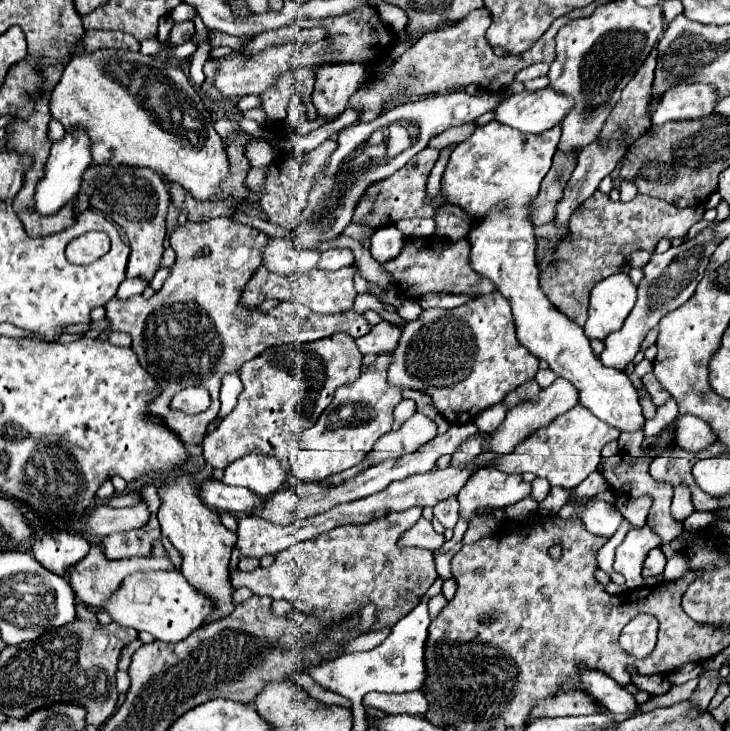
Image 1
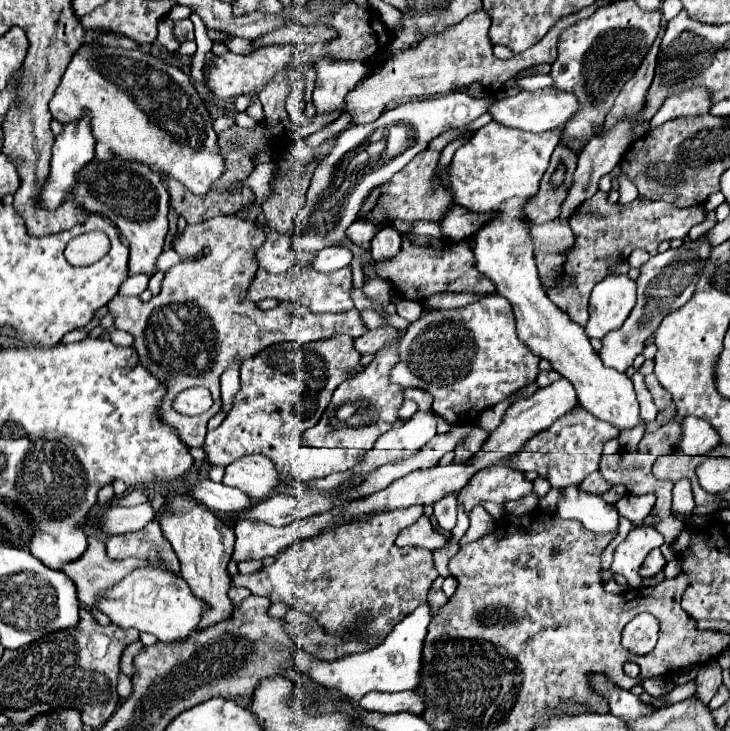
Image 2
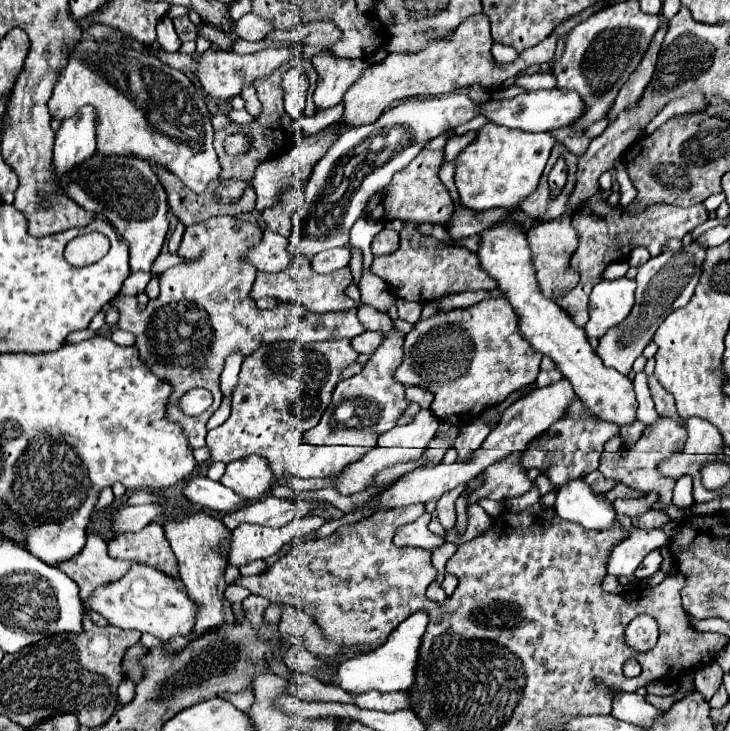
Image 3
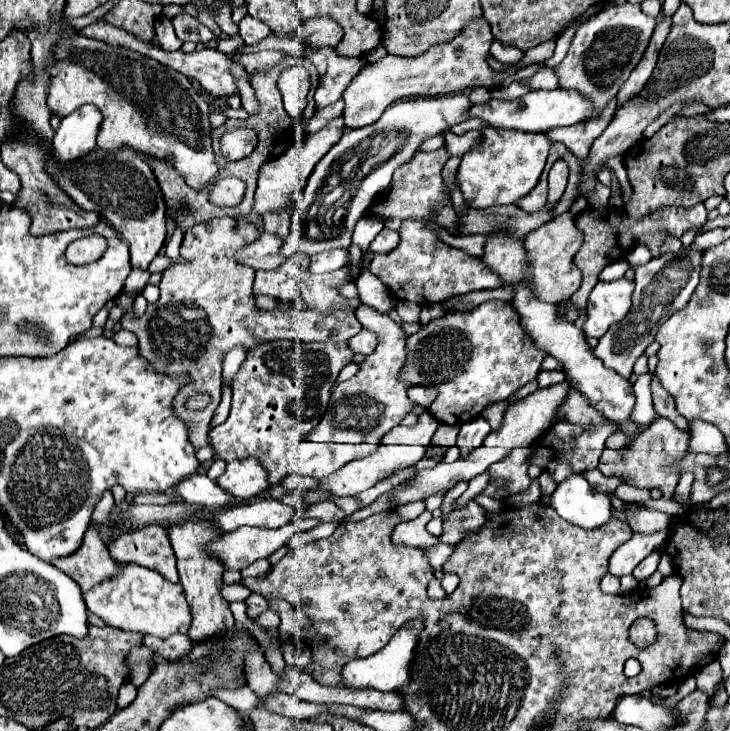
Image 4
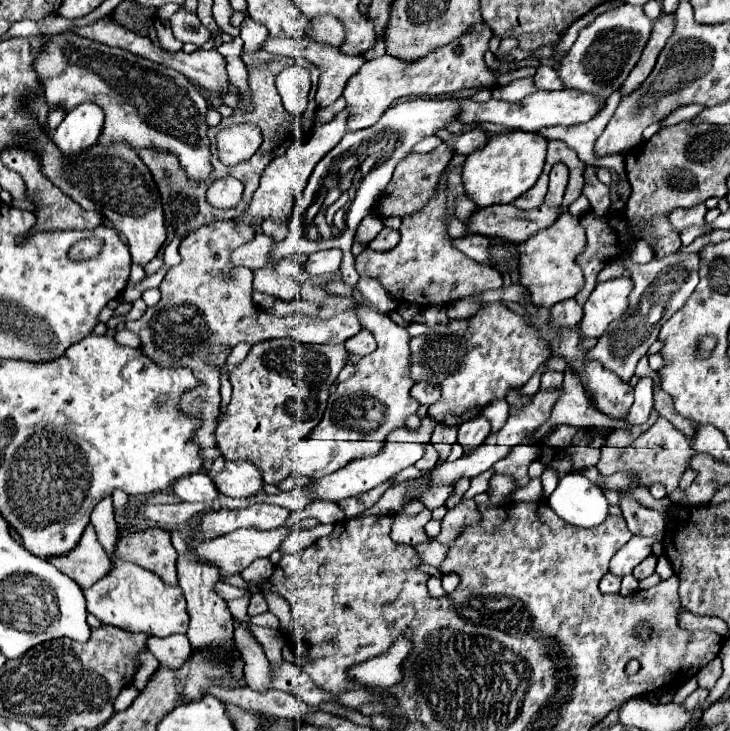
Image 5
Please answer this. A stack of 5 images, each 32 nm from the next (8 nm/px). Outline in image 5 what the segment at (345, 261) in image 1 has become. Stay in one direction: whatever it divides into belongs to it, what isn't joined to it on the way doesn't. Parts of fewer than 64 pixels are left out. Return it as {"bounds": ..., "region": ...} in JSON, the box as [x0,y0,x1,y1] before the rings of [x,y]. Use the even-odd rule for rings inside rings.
{"bounds":[306,250,342,274],"region":[[[322,250],[316,252],[312,256],[308,256],[306,262],[306,272],[308,274],[328,274],[328,272],[336,272],[342,264],[342,252],[340,250]]]}

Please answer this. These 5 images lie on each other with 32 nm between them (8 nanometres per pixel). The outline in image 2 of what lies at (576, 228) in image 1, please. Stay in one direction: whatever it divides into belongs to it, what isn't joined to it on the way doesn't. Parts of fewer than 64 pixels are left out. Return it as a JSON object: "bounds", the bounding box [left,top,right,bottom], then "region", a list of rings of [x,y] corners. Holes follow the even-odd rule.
{"bounds":[546,192,704,326],"region":[[[596,192],[570,216],[570,228],[574,232],[574,246],[564,252],[566,262],[562,264],[562,276],[546,288],[548,298],[562,308],[576,324],[584,326],[588,322],[588,298],[592,288],[610,274],[610,268],[628,260],[636,248],[644,248],[650,254],[658,252],[662,240],[686,238],[690,228],[704,220],[704,206],[678,208],[660,200],[636,198],[630,204],[612,204],[604,192]],[[564,280],[570,280],[564,284]]]}

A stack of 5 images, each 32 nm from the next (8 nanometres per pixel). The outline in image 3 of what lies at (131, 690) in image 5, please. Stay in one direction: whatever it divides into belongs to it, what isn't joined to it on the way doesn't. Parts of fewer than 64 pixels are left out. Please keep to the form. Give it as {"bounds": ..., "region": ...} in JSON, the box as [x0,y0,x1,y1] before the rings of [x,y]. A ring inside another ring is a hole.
{"bounds":[118,678,134,704],"region":[[[122,678],[120,686],[118,686],[118,702],[126,704],[130,700],[130,696],[134,696],[134,682],[130,682],[128,678]]]}

